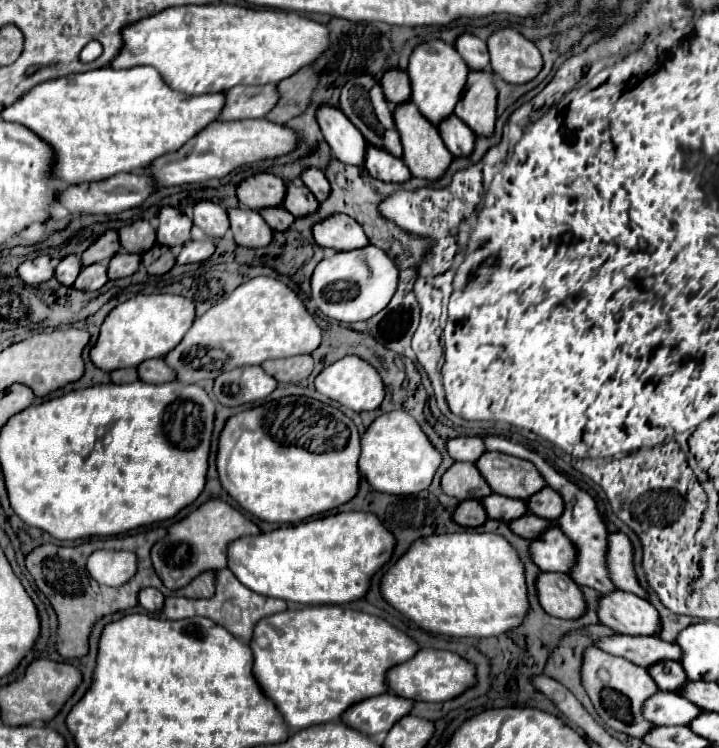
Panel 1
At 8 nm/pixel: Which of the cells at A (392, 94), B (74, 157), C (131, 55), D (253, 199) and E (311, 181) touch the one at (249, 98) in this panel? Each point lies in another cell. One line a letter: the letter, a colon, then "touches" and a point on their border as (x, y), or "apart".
A: apart
B: touches (222, 106)
C: touches (250, 84)
D: apart
E: apart

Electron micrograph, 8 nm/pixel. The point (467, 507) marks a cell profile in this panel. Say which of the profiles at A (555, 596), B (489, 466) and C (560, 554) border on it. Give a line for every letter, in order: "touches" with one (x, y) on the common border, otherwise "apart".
A: apart
B: apart
C: apart

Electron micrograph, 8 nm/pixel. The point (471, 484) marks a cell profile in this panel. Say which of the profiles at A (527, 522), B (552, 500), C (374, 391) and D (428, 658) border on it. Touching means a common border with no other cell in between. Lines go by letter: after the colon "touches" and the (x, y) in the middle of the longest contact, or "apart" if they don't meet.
A: apart
B: apart
C: apart
D: apart

